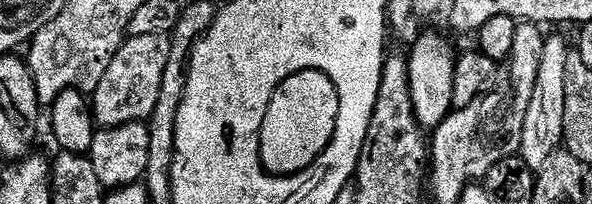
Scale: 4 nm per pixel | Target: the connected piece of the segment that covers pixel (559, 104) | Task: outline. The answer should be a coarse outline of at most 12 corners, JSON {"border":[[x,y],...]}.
{"border":[[546,39],[519,154],[538,168],[563,146],[569,47]]}

